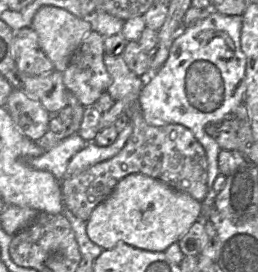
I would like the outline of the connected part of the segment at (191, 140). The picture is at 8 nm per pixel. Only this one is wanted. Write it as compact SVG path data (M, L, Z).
M105 54L104 64L111 77L107 92L114 101L120 100L124 103L125 114L133 126L132 134L120 152L112 158L95 164L77 174L65 176L60 181L63 205L74 216L87 221L92 211L111 194L117 183L130 174L143 174L157 179L202 203L209 193L207 186L207 158L202 145L192 132L182 125L152 126L146 123L139 105L139 94L146 79L135 75L128 68L122 56Z

